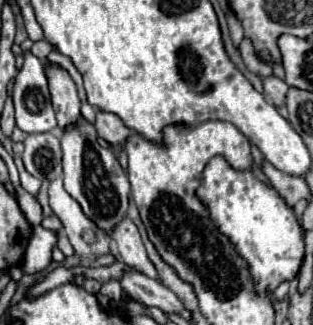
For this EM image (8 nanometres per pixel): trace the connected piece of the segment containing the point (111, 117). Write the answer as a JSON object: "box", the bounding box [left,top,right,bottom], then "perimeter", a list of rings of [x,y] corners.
{"box":[94,111,132,143],"perimeter":[[[96,111],[96,123],[94,125],[98,129],[98,135],[102,139],[106,139],[108,143],[124,143],[132,133],[122,123],[122,119],[118,119],[118,115],[106,113],[106,111]]]}

